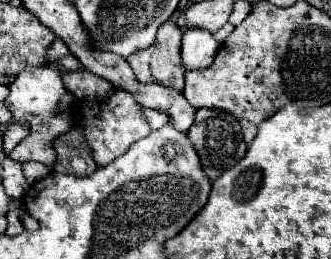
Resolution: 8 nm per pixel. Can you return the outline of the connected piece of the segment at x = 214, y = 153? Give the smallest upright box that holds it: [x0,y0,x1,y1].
[189,107,247,181]

